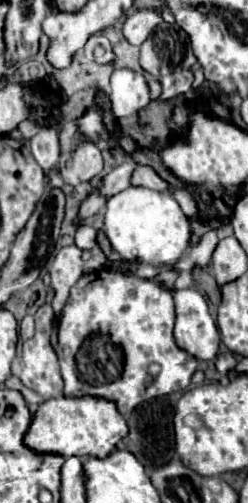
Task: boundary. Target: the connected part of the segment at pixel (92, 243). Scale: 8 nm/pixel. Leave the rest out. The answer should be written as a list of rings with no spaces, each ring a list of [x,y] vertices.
[[[78,226],[76,230],[76,246],[80,250],[92,250],[98,246],[96,242],[96,230],[90,226]]]

